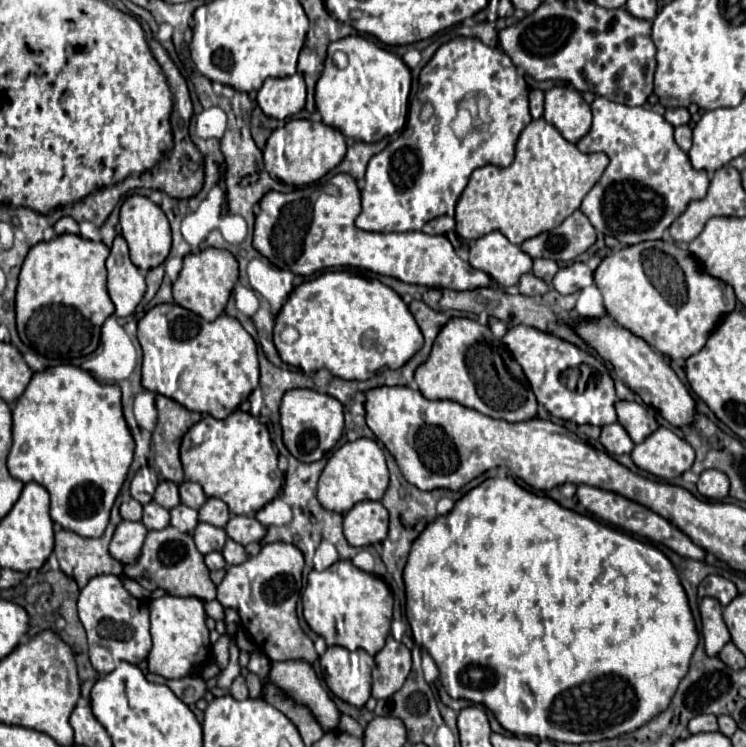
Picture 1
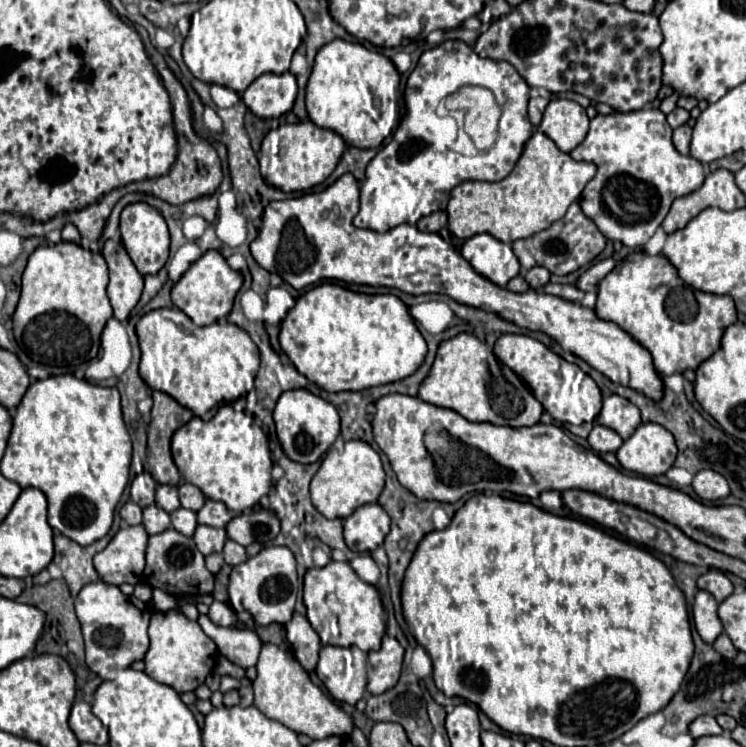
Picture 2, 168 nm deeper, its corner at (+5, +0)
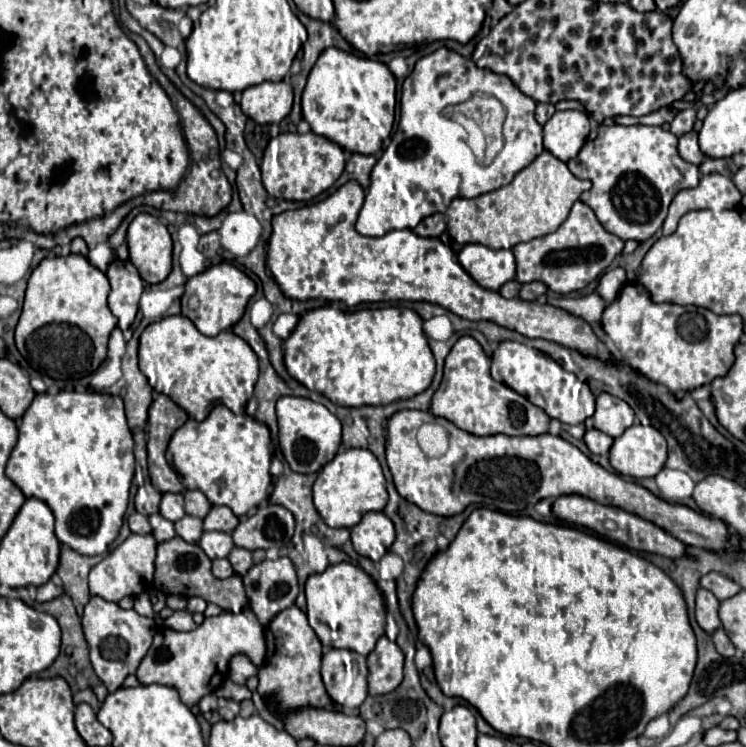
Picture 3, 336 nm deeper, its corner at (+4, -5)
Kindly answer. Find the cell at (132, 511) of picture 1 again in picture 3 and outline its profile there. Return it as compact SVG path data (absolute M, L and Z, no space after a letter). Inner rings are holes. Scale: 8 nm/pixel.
M131 513L131 515L129 515L129 529L131 529L133 533L139 533L139 535L151 533L151 525L149 525L149 521L147 521L147 515Z

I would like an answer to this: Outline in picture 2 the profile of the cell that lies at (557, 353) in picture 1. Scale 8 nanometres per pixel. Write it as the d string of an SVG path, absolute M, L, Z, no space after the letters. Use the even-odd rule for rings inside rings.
M502 334L494 344L494 354L504 366L508 366L512 372L516 372L522 380L528 382L536 400L544 406L546 412L550 412L554 420L570 424L596 420L598 410L602 408L602 394L596 382L578 366L566 364L566 360L558 358L558 354L554 354L542 342L524 334ZM566 374L570 374L568 380Z

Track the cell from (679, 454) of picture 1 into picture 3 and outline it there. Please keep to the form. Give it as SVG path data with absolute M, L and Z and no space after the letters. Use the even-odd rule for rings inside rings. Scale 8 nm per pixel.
M635 423L615 439L609 461L621 475L635 479L655 477L665 467L667 441L655 427Z

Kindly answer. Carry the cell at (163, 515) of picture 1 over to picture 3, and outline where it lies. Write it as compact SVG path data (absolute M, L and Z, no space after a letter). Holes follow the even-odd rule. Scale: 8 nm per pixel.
M159 513L151 515L151 517L149 517L149 521L151 521L151 527L153 527L153 533L151 533L151 535L153 535L159 543L169 541L171 537L175 537L173 523L171 523L171 521L167 521L165 517L161 517Z

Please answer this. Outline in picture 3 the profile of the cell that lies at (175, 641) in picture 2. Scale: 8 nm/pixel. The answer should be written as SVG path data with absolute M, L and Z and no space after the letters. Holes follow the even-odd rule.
M251 609L235 615L235 613L221 613L217 617L205 617L205 621L195 631L175 631L175 629L161 629L155 639L153 647L143 657L137 677L143 685L167 685L179 691L181 701L187 707L199 703L199 699L207 693L213 693L227 677L229 659L237 653L249 655L249 659L259 667L265 659L265 635L263 627L259 625L257 617Z

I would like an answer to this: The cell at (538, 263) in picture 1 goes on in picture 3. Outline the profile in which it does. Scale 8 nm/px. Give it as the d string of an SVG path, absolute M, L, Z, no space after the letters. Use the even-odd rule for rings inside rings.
M533 281L533 283L525 283L525 285L521 287L519 297L521 297L521 299L525 299L525 301L533 301L533 299L537 299L539 295L543 295L545 291L547 291L547 287L545 287L543 283Z

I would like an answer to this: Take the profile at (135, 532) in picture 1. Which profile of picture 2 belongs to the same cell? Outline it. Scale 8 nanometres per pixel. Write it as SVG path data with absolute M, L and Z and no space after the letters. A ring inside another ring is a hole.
M128 526L118 530L110 544L94 556L94 568L100 580L112 586L138 584L146 566L146 544L148 532L144 526Z

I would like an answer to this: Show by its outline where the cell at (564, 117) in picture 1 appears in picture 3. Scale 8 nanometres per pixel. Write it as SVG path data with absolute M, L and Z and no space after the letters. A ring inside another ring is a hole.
M557 111L543 125L543 145L557 159L569 161L583 147L587 135L591 131L589 117L581 111Z

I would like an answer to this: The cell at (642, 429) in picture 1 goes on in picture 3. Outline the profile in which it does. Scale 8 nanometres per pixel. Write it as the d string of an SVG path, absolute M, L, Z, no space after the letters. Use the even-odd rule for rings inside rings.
M601 393L597 397L597 409L591 420L593 428L611 437L619 437L623 435L623 431L627 431L627 427L633 425L635 413L627 403L623 403L623 399L613 397L609 393Z

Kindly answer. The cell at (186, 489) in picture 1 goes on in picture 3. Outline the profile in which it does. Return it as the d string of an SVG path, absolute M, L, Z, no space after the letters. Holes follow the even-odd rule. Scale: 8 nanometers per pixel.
M185 491L185 513L195 517L205 517L211 509L211 503L201 491Z

